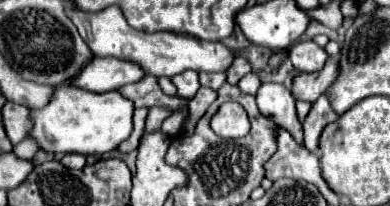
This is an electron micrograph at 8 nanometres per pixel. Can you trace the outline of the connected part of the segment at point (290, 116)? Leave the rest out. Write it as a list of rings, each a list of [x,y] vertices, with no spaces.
[[[263,83],[257,93],[257,107],[265,117],[273,119],[279,127],[287,129],[293,139],[303,145],[303,127],[299,123],[295,99],[289,89],[277,83]]]

